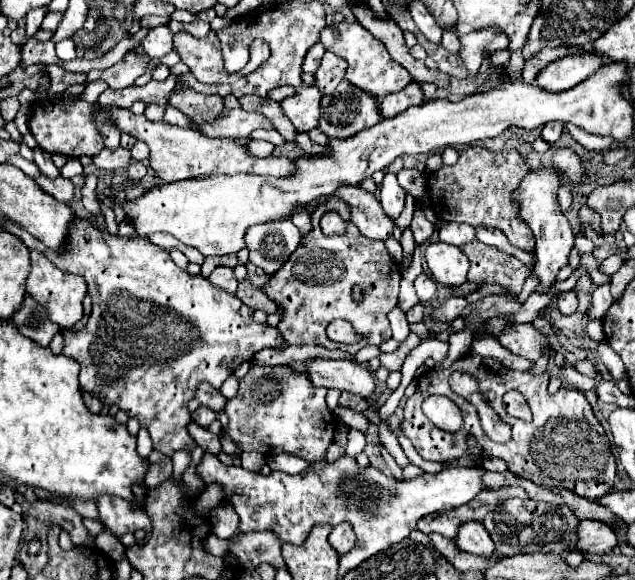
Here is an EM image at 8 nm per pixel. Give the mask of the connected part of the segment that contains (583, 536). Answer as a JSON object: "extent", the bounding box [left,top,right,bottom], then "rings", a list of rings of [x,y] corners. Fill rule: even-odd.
{"extent":[577,520,619,554],"rings":[[[581,520],[577,548],[589,554],[611,552],[619,544],[619,528],[599,522],[599,520]]]}

